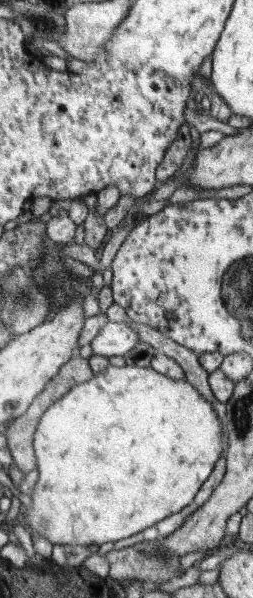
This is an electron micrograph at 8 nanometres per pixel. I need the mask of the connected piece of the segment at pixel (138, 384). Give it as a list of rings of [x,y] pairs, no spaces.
[[[109,365],[106,370],[95,375],[86,382],[72,387],[63,398],[57,400],[40,419],[39,426],[35,432],[35,453],[37,469],[40,472],[38,481],[34,487],[32,507],[21,507],[19,514],[20,522],[26,527],[32,536],[32,531],[38,532],[48,538],[56,549],[66,548],[72,545],[89,546],[96,543],[99,546],[105,542],[116,542],[123,538],[134,536],[145,528],[158,524],[167,516],[175,515],[183,510],[185,506],[192,503],[194,496],[198,494],[200,486],[208,480],[212,474],[216,462],[228,448],[227,426],[225,422],[218,419],[218,413],[214,405],[204,398],[196,388],[192,387],[185,378],[173,379],[164,373],[156,372],[151,367],[113,366]]]

